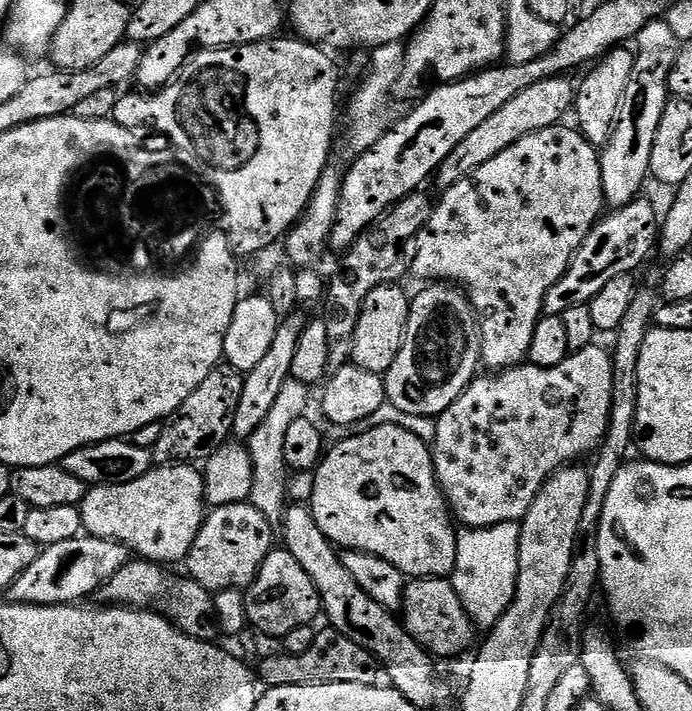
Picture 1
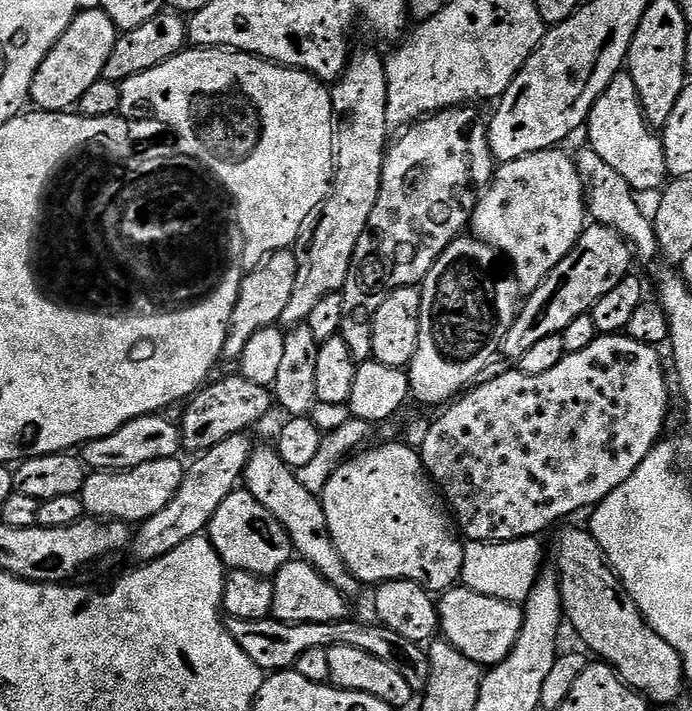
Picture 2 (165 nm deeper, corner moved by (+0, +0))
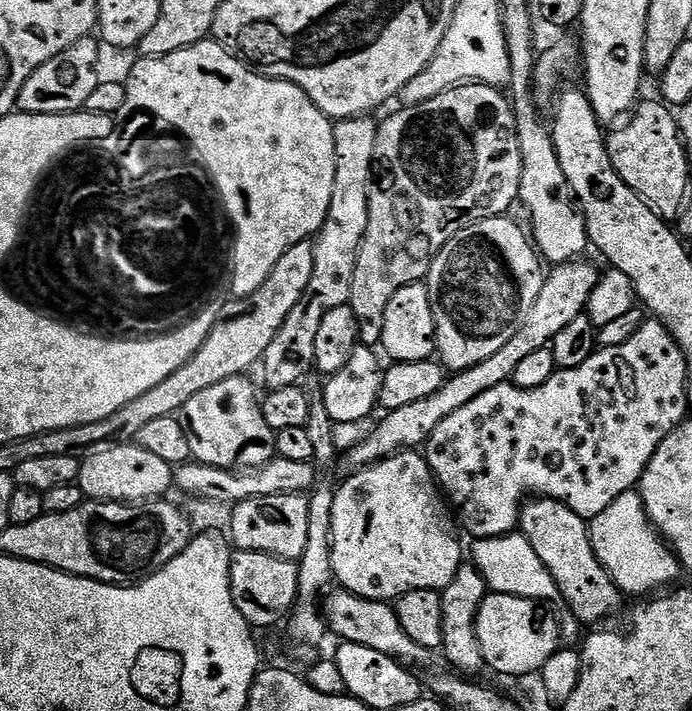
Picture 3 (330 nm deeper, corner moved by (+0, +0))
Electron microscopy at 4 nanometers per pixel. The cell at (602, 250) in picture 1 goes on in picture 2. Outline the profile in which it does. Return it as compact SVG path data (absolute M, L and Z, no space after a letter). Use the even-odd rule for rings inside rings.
M589 223L570 254L550 270L548 277L536 289L527 293L525 300L528 301L525 304L523 301L512 323L511 335L520 339L519 347L529 348L534 346L534 342L542 342L542 338L559 336L570 322L574 322L574 318L589 315L593 306L633 271L632 260L633 249L623 236L604 224Z

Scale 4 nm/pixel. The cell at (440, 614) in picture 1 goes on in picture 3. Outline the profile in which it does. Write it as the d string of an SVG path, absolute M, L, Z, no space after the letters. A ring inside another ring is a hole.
M492 592L491 594L485 596L482 606L476 615L476 634L478 636L478 646L482 648L482 658L484 659L485 665L487 665L489 669L493 668L494 671L501 672L504 676L528 676L531 672L532 675L539 673L540 669L544 667L545 662L547 662L548 659L556 653L562 644L562 641L560 641L560 624L556 621L555 615L557 615L557 613L549 610L543 603L530 600L526 597L516 597L511 596L508 593L498 592Z

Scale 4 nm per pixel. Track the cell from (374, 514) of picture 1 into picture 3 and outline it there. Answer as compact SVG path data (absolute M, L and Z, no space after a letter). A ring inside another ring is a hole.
M405 450L396 453L395 456L387 456L384 460L379 460L377 464L369 464L361 467L348 481L337 487L334 506L332 507L332 575L335 583L343 591L353 592L355 596L360 596L363 600L382 600L385 602L395 602L407 592L414 590L434 590L440 592L450 582L454 582L454 574L458 574L462 561L465 559L466 552L460 549L460 540L456 537L458 524L442 495L435 476L432 475L428 461L416 450Z

